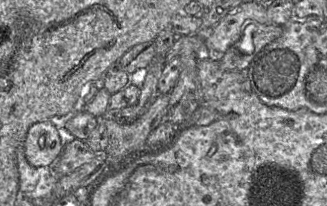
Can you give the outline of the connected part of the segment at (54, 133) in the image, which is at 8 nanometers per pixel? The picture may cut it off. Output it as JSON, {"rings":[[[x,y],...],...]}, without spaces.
{"rings":[[[50,121],[33,124],[27,132],[22,145],[28,163],[35,167],[52,166],[60,157],[66,135]]]}

